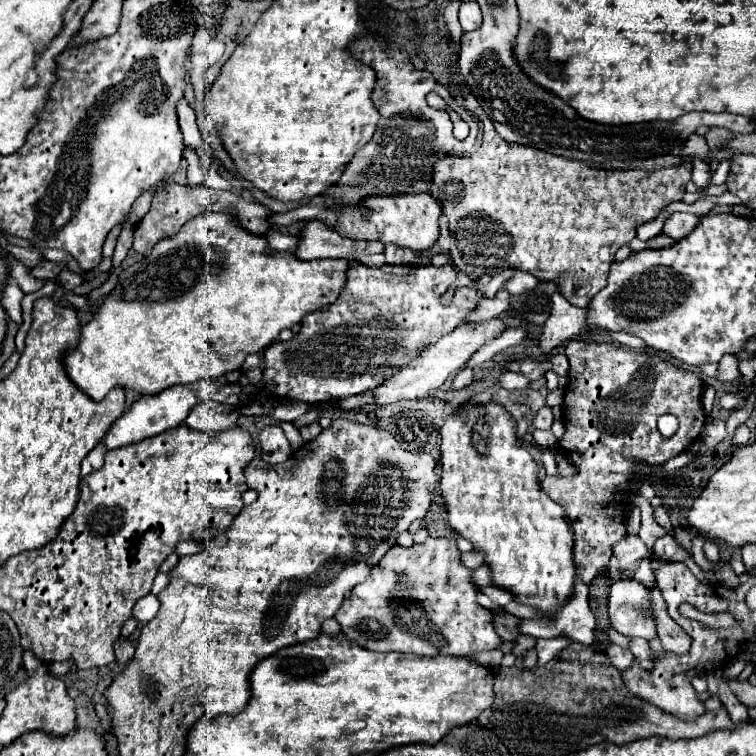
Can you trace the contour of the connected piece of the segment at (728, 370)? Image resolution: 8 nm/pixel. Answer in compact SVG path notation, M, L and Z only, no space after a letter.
M724 356L718 364L718 374L716 378L720 382L734 382L738 378L742 378L740 374L740 360L736 356Z

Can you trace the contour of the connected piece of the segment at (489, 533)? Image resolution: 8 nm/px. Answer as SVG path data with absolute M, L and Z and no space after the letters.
M498 402L462 406L448 414L440 428L440 488L448 508L448 524L466 540L476 546L476 552L484 552L486 564L492 568L494 586L506 588L518 598L538 600L538 610L554 616L554 612L572 596L572 584L576 578L572 546L574 534L570 520L560 504L540 488L538 464L520 444L516 436L514 416Z

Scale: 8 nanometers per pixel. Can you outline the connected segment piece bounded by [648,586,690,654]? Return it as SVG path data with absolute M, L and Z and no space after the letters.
M654 586L654 588L648 588L648 592L650 592L650 612L652 612L656 632L658 632L658 638L662 640L664 650L674 652L674 654L688 652L690 650L690 636L670 620L668 612L666 612L664 598L660 596L660 588Z

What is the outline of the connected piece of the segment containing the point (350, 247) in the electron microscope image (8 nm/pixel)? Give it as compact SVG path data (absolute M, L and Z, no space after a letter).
M320 220L306 222L306 226L300 232L302 242L296 250L296 256L300 260L322 260L322 258L346 258L354 260L358 256L376 254L384 250L384 244L380 242L358 242L340 236Z

